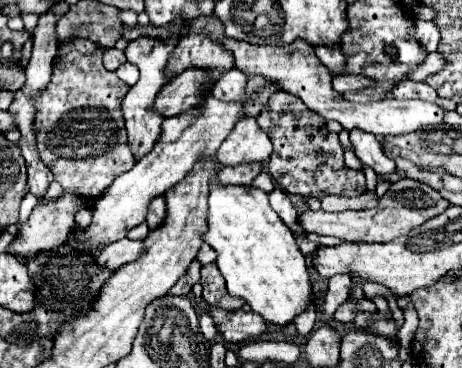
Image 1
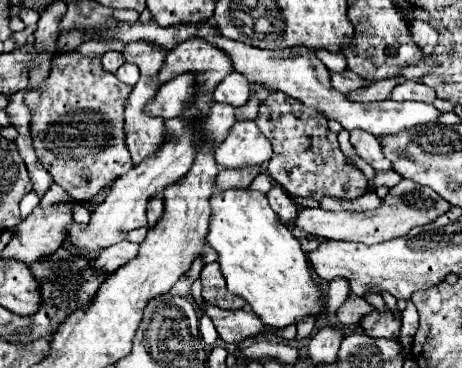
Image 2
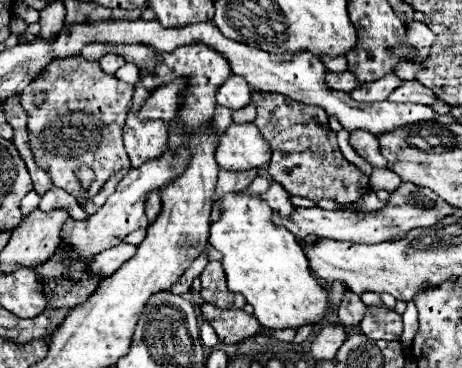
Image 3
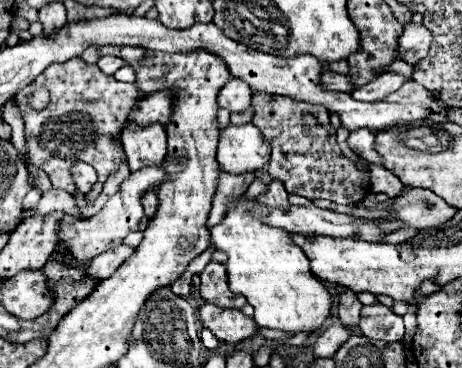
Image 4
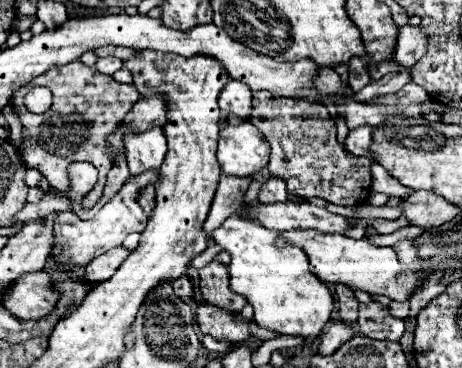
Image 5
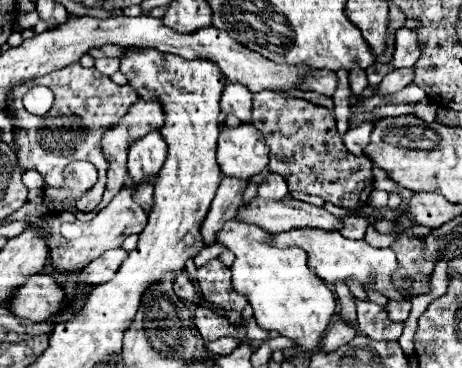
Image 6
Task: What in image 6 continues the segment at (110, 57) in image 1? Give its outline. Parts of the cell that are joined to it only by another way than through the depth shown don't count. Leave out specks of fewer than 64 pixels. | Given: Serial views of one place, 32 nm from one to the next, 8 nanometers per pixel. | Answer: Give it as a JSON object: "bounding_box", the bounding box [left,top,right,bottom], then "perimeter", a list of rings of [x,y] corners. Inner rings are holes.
{"bounding_box":[94,58,120,76],"perimeter":[[[100,58],[100,60],[94,62],[94,66],[96,66],[96,70],[102,72],[104,76],[112,76],[114,72],[118,72],[120,60],[118,60],[118,58]]]}

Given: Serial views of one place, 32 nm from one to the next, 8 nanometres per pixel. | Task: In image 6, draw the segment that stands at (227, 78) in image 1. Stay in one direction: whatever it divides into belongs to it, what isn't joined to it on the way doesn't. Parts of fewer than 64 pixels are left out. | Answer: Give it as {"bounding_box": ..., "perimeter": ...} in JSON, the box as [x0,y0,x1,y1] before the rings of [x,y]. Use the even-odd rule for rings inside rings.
{"bounding_box":[220,84,252,124],"perimeter":[[[226,84],[220,100],[224,114],[234,114],[242,124],[252,122],[252,92],[242,84]]]}

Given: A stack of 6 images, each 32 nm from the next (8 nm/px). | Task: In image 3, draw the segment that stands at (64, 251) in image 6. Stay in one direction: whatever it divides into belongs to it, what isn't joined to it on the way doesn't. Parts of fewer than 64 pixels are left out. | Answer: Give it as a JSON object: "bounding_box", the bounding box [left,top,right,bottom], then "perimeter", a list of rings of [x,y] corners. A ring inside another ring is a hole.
{"bounding_box":[60,146,190,262],"perimeter":[[[182,146],[176,152],[166,150],[162,158],[150,160],[150,162],[142,164],[140,168],[130,170],[128,176],[118,184],[116,192],[112,196],[108,196],[106,204],[96,214],[92,214],[88,220],[82,220],[82,222],[78,222],[74,218],[68,218],[64,222],[64,228],[60,232],[62,242],[72,246],[72,250],[78,254],[78,258],[88,262],[96,254],[100,254],[102,250],[108,250],[108,248],[120,244],[126,238],[126,234],[130,234],[130,232],[134,232],[138,228],[148,228],[148,218],[144,214],[146,194],[152,192],[152,190],[160,190],[164,184],[174,180],[178,172],[184,172],[188,160],[190,160],[190,152],[188,152],[186,146]]]}

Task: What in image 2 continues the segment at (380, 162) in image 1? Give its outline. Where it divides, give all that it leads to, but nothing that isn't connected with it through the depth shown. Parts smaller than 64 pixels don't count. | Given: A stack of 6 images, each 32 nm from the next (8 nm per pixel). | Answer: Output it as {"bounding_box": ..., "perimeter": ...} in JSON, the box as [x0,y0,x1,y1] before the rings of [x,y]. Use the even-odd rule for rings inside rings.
{"bounding_box":[350,132,392,170],"perimeter":[[[350,132],[350,144],[356,148],[356,154],[364,158],[374,170],[392,170],[392,162],[384,158],[380,140],[368,132]]]}

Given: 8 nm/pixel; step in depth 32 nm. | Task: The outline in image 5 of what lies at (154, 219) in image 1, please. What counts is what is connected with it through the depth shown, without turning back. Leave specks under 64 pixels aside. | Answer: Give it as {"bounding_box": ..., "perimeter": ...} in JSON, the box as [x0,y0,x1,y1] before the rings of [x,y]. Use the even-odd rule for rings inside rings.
{"bounding_box":[138,188,154,214],"perimeter":[[[144,188],[144,192],[138,194],[138,204],[144,208],[146,214],[154,210],[154,188]]]}

